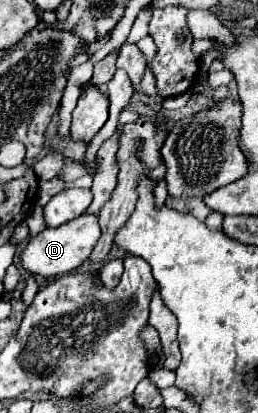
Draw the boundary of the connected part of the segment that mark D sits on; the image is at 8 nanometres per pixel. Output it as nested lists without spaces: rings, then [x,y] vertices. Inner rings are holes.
[[[85,212],[79,218],[75,218],[67,224],[61,224],[59,228],[45,228],[35,238],[31,238],[25,246],[25,250],[21,252],[21,262],[27,272],[33,272],[43,278],[57,278],[57,276],[63,276],[71,270],[79,268],[91,256],[99,236],[101,236],[101,228],[99,228],[97,214]]]

